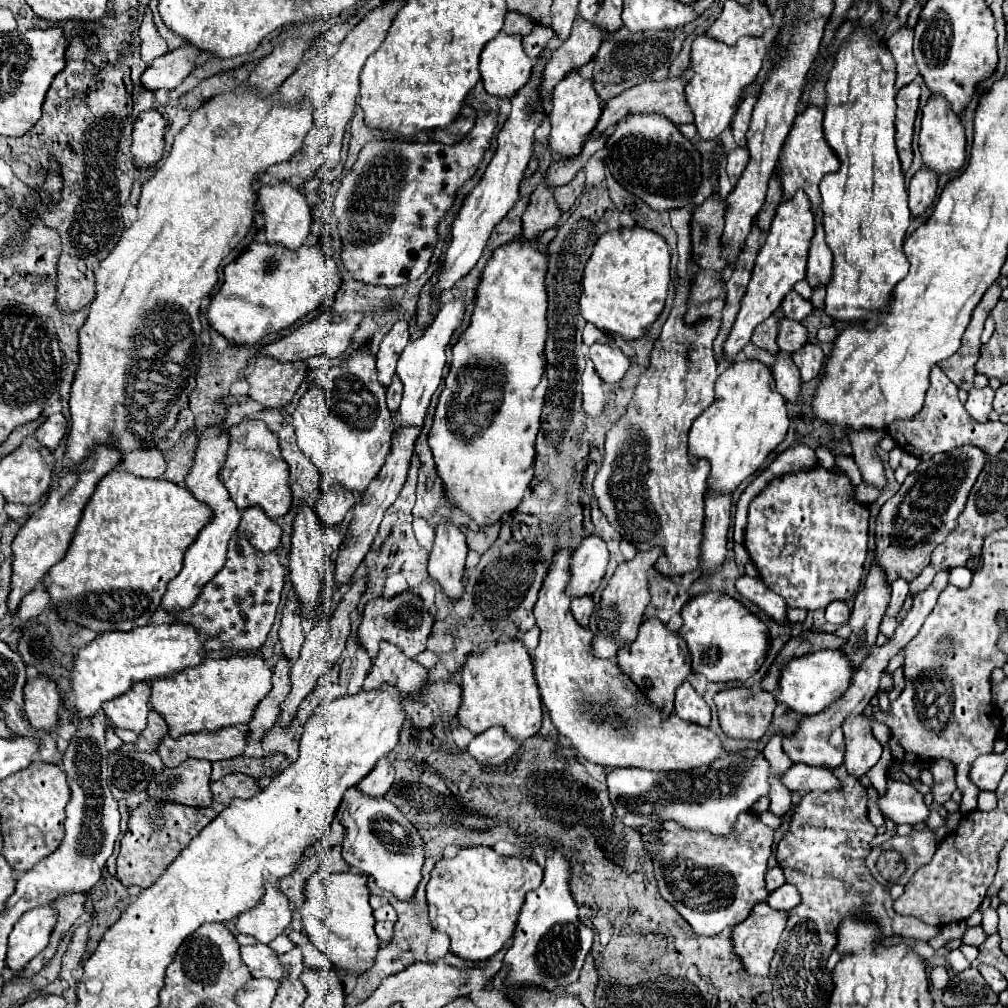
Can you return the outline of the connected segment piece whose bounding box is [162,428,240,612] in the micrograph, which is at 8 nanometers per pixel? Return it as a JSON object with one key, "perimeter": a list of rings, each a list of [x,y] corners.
{"perimeter":[[[220,428],[216,432],[216,436],[206,436],[206,438],[200,438],[198,440],[198,446],[196,446],[196,454],[194,454],[194,464],[190,468],[190,472],[186,474],[184,478],[184,484],[186,488],[194,494],[196,500],[204,502],[206,506],[210,506],[212,510],[212,520],[208,522],[208,526],[204,530],[200,530],[198,538],[194,540],[194,544],[188,546],[186,554],[184,554],[184,564],[182,564],[182,570],[180,574],[170,580],[168,588],[166,588],[166,594],[162,598],[162,608],[166,612],[170,610],[184,610],[184,608],[190,608],[202,586],[206,582],[210,582],[210,578],[214,578],[214,574],[224,566],[226,562],[226,548],[228,548],[228,542],[232,538],[232,534],[236,532],[238,528],[238,522],[240,522],[240,512],[236,508],[236,504],[230,500],[228,496],[228,490],[224,488],[224,484],[218,480],[218,470],[224,466],[226,462],[226,450],[228,450],[228,432],[224,428]]]}

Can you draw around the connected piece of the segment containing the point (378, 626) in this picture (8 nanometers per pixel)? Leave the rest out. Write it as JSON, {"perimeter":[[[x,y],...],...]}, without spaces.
{"perimeter":[[[404,592],[390,600],[372,598],[366,604],[362,614],[362,622],[358,628],[358,644],[368,652],[372,660],[378,656],[378,644],[382,640],[398,646],[408,658],[414,658],[426,650],[426,640],[432,632],[432,624],[434,624],[434,618],[426,612],[422,598],[416,596],[414,592]]]}

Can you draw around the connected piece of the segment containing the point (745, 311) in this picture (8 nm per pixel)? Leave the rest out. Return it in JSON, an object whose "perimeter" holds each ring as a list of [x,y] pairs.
{"perimeter":[[[798,190],[794,194],[794,198],[784,200],[778,206],[776,216],[774,216],[772,226],[770,226],[770,232],[766,236],[766,242],[758,252],[758,258],[756,258],[756,264],[752,270],[752,280],[748,284],[744,298],[742,298],[738,318],[732,326],[732,332],[726,340],[726,344],[724,344],[724,354],[728,360],[732,360],[750,342],[754,328],[780,308],[780,302],[794,288],[794,284],[798,280],[804,280],[808,248],[810,248],[812,236],[814,236],[812,202],[808,202],[804,190]]]}

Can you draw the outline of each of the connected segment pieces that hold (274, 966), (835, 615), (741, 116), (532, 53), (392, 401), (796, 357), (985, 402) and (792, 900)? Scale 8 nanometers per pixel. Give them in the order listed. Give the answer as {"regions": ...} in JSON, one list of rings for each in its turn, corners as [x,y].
{"regions":[[[[266,944],[242,946],[240,948],[240,958],[248,966],[248,970],[254,978],[280,980],[280,978],[286,976],[286,970],[278,962],[278,954]]],[[[832,602],[828,608],[826,608],[826,620],[834,626],[840,626],[840,624],[846,624],[850,618],[850,608],[846,606],[846,602]]],[[[756,96],[744,98],[742,104],[738,106],[738,112],[736,112],[732,124],[730,124],[730,132],[732,132],[738,146],[746,146],[746,132],[748,132],[748,126],[750,126],[754,102],[756,102]]],[[[538,24],[538,26],[528,34],[528,36],[522,38],[526,54],[528,54],[532,60],[538,58],[538,56],[542,56],[542,50],[550,44],[552,38],[554,38],[554,32],[552,32],[548,26]]],[[[396,376],[396,378],[392,380],[392,384],[388,386],[388,390],[386,390],[386,402],[388,402],[388,410],[390,410],[392,414],[394,414],[394,410],[398,410],[400,400],[402,400],[402,382],[400,382],[400,378]]],[[[816,344],[802,346],[802,350],[792,354],[792,360],[798,366],[800,376],[802,376],[804,382],[816,378],[820,374],[822,366],[824,366],[824,354],[822,354],[820,346],[816,346]]],[[[990,386],[972,388],[968,392],[968,400],[964,406],[976,422],[988,422],[988,414],[992,412],[992,400],[994,400],[994,390]]],[[[784,884],[768,896],[768,904],[774,906],[776,910],[792,910],[794,906],[798,906],[800,900],[802,900],[802,896],[796,890],[796,886],[792,886],[792,884]]]]}

